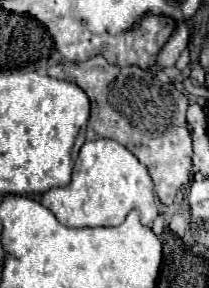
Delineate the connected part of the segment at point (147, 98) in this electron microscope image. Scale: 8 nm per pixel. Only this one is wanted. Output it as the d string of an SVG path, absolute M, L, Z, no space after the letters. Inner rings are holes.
M103 56L85 62L57 64L47 70L51 78L77 84L91 100L91 116L87 122L87 140L109 138L131 150L141 164L147 166L159 200L169 206L191 176L191 134L187 128L189 98L173 84L163 84L153 72L129 66L111 66Z

